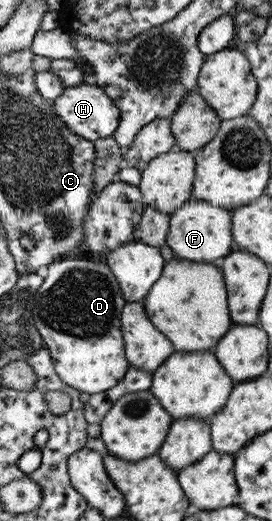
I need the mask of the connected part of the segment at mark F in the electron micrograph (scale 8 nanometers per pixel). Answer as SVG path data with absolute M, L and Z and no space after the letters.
M191 198L183 207L170 214L170 232L166 244L173 250L174 257L189 262L220 263L231 252L231 214L204 200Z

